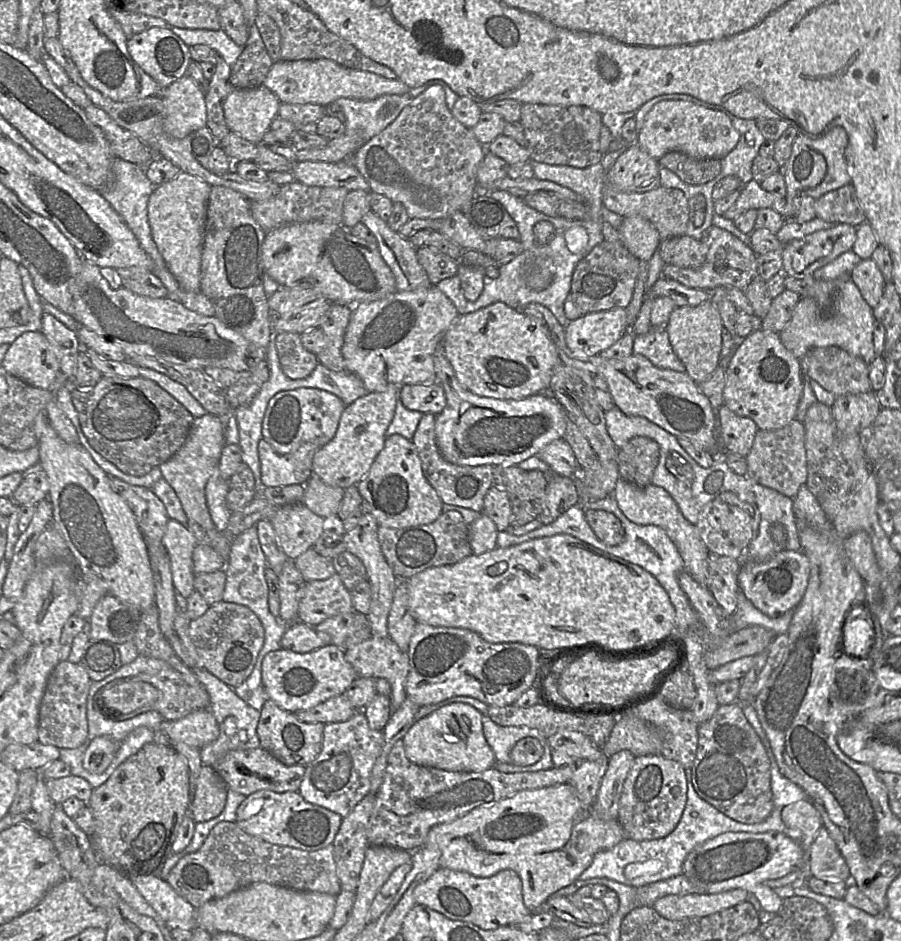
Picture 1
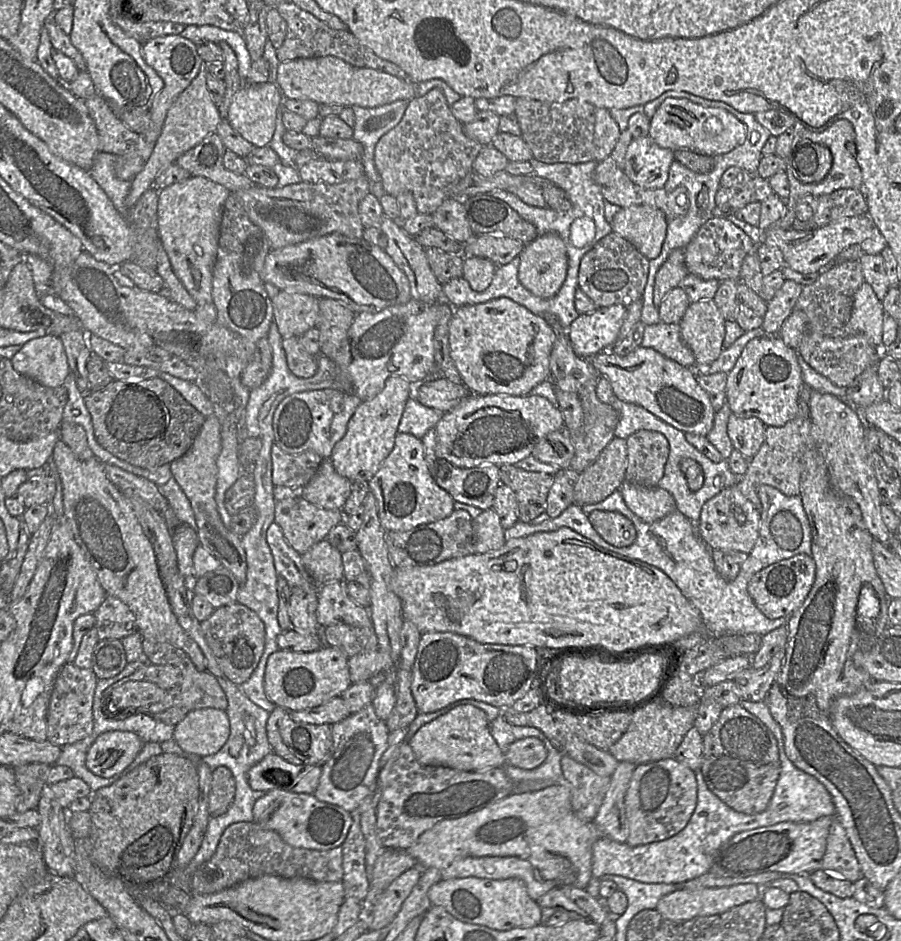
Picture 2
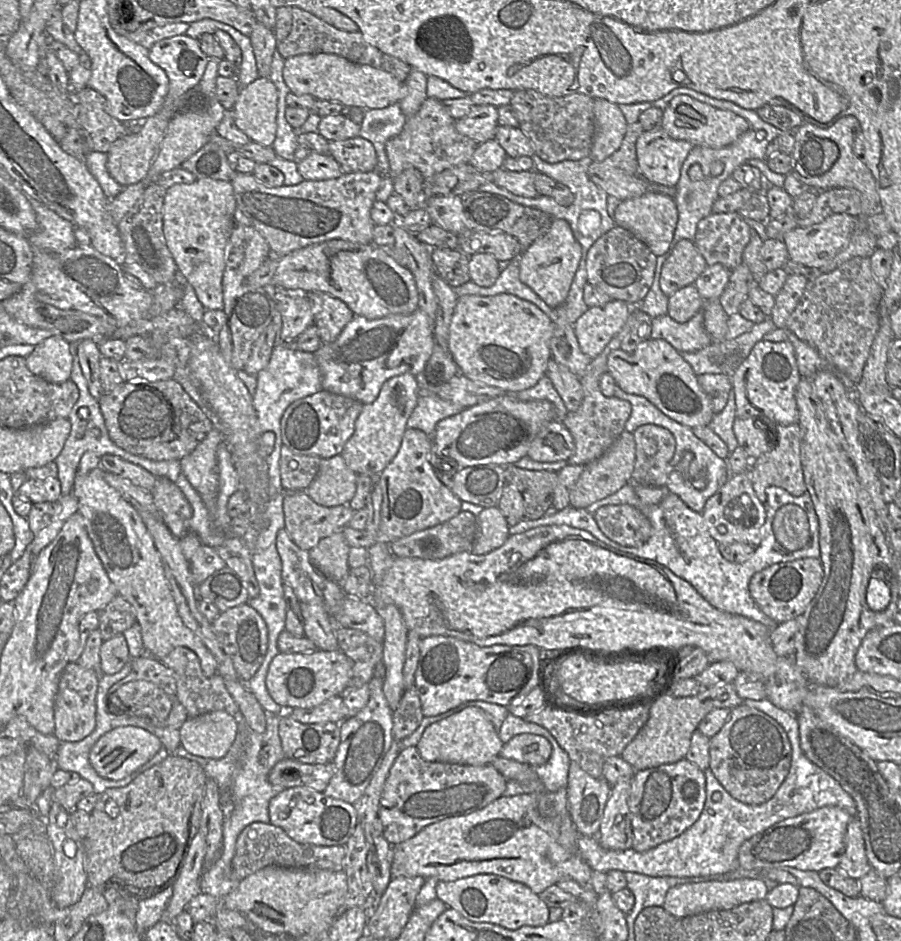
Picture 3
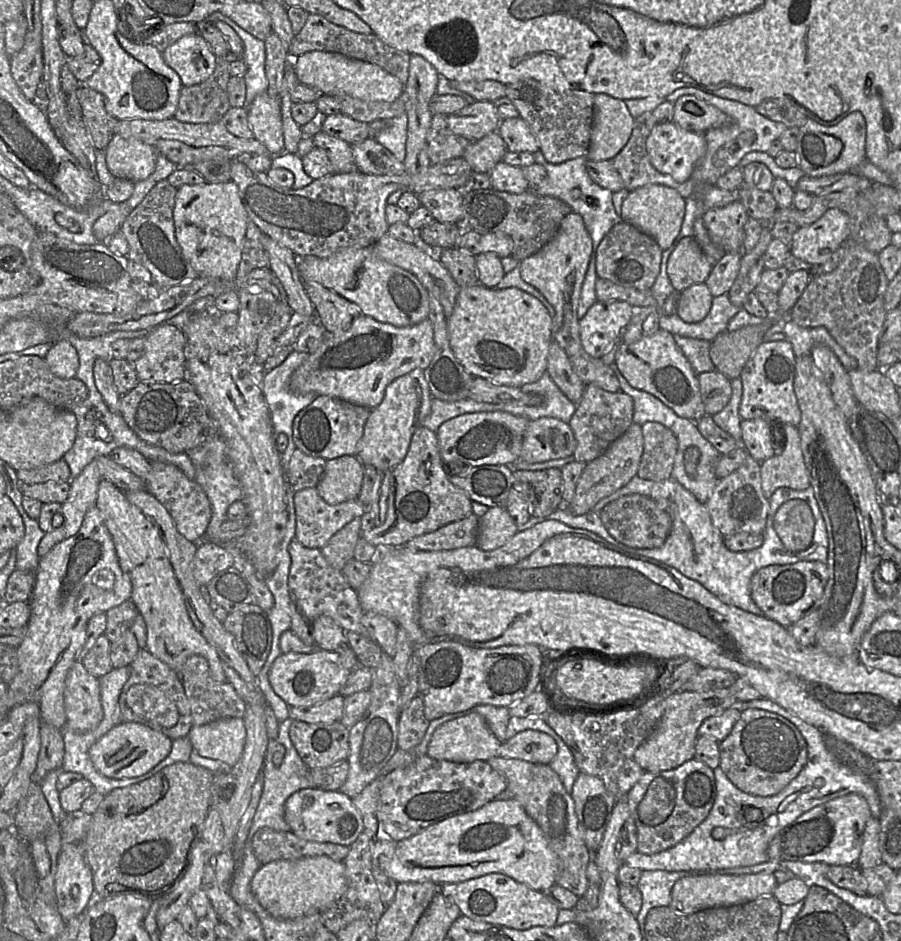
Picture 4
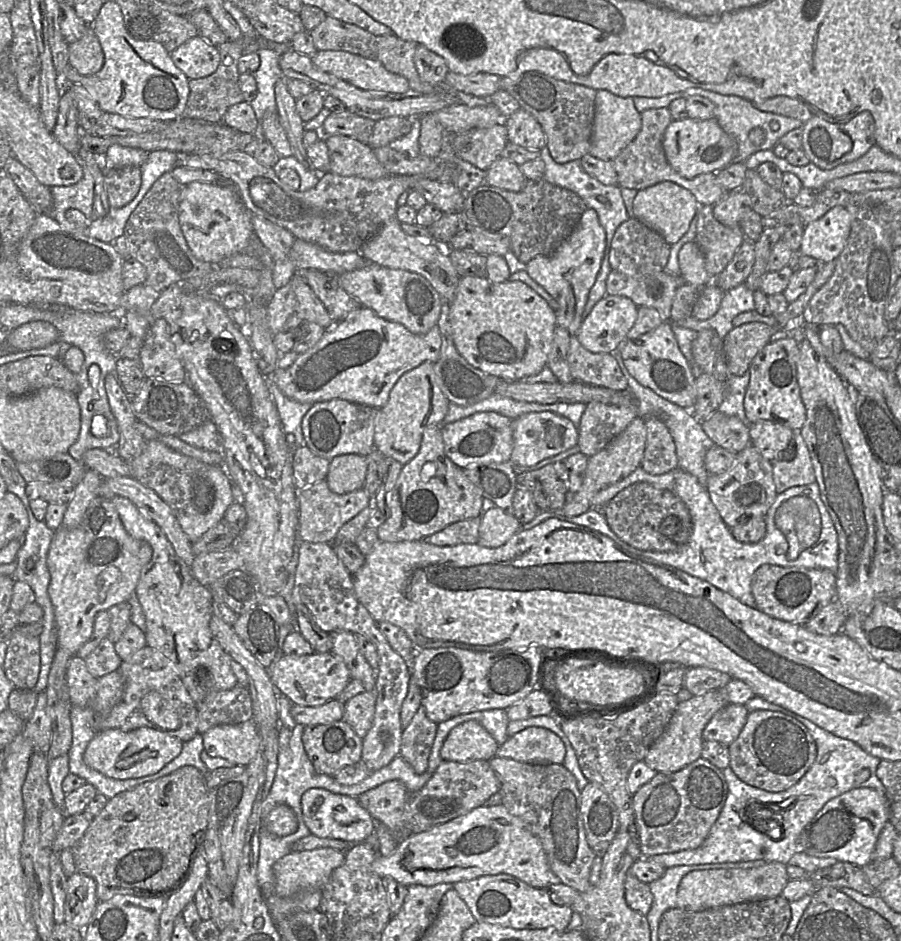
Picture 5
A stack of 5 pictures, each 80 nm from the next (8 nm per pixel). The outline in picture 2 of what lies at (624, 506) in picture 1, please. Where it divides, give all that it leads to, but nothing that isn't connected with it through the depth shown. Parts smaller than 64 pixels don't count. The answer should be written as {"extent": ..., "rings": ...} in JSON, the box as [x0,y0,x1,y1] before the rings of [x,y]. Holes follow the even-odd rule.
{"extent":[619,481,677,523],"rings":[[[624,481],[619,491],[627,507],[642,521],[652,523],[677,510],[673,496],[660,487],[645,487]]]}

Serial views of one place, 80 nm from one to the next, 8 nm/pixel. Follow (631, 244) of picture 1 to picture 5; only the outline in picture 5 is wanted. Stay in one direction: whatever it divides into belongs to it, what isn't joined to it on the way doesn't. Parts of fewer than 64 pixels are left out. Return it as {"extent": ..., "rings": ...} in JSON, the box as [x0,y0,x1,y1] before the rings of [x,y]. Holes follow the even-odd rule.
{"extent":[632,182,699,245],"rings":[[[661,182],[638,191],[632,203],[632,218],[636,218],[663,236],[670,245],[679,241],[688,231],[699,211],[695,196],[672,182]]]}

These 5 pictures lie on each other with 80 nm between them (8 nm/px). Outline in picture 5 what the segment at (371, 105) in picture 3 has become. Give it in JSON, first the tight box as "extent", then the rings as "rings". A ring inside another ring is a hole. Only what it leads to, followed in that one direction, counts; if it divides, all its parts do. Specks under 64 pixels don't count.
{"extent":[311,50,410,93],"rings":[[[342,50],[317,51],[311,56],[315,66],[320,70],[333,74],[363,90],[378,90],[392,93],[404,93],[410,89],[408,81],[388,71],[381,62]]]}

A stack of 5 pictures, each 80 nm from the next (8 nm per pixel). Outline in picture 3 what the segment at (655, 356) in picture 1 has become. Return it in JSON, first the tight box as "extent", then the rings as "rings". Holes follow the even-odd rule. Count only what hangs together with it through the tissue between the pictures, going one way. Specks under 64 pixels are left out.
{"extent":[650,311,712,353],"rings":[[[702,311],[684,323],[676,322],[667,314],[654,318],[650,338],[663,339],[680,353],[695,352],[712,343],[704,327]]]}

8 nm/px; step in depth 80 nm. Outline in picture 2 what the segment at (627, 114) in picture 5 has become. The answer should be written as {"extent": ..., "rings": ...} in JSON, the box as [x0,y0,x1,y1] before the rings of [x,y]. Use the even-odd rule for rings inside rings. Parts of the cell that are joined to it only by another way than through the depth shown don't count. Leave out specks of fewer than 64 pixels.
{"extent":[594,108,620,163],"rings":[[[596,108],[594,161],[599,163],[611,155],[620,134],[620,127],[611,117],[610,110],[606,108]]]}

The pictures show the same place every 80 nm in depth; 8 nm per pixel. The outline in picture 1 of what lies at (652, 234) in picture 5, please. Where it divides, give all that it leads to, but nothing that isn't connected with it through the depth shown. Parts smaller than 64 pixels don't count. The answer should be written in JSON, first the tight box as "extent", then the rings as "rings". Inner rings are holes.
{"extent":[570,240,641,314],"rings":[[[603,240],[575,267],[570,297],[575,301],[582,314],[628,307],[633,296],[641,261],[635,257],[624,242]]]}

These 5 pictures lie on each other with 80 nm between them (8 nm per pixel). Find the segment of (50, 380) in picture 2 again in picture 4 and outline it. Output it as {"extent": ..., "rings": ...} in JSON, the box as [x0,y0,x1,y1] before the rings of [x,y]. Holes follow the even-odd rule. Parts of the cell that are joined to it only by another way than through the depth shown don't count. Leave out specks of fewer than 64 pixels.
{"extent":[43,339,79,378],"rings":[[[58,339],[43,358],[50,371],[59,378],[75,377],[79,367],[79,356],[75,347],[67,340]]]}

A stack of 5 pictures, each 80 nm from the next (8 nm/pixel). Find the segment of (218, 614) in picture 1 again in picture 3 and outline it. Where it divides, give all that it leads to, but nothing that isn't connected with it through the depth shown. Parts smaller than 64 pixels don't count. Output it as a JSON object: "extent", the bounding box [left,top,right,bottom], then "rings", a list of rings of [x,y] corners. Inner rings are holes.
{"extent":[212,604,268,683],"rings":[[[241,604],[222,611],[212,621],[224,652],[231,658],[238,678],[246,683],[258,670],[268,648],[268,628],[263,617],[248,604]]]}

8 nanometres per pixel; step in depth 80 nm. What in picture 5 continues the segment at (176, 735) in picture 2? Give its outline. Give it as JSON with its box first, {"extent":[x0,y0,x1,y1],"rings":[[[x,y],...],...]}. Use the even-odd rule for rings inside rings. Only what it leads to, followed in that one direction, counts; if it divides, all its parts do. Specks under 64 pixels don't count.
{"extent":[202,720,261,766],"rings":[[[253,720],[214,726],[202,738],[209,756],[222,757],[233,765],[246,766],[261,750],[261,735]]]}

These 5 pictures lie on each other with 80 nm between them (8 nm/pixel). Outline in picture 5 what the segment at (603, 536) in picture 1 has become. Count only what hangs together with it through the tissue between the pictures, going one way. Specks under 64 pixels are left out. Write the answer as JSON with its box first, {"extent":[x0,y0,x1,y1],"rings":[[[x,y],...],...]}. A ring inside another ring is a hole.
{"extent":[603,482,693,552],"rings":[[[647,482],[635,483],[612,498],[603,515],[610,529],[621,540],[638,550],[669,552],[684,545],[693,529],[693,522],[685,503],[672,491]]]}

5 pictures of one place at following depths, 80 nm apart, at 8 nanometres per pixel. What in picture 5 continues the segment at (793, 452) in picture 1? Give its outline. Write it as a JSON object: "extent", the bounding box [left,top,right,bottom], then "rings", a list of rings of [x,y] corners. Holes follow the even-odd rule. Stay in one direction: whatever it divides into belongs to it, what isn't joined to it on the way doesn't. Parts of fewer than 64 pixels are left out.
{"extent":[773,430,816,493],"rings":[[[793,430],[793,441],[796,448],[792,460],[774,461],[773,481],[777,493],[795,486],[805,486],[816,482],[811,457],[800,430]]]}

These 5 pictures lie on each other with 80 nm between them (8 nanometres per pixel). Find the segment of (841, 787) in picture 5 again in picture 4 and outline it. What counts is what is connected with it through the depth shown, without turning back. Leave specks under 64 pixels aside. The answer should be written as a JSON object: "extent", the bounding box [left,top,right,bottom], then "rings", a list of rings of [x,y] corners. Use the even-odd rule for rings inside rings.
{"extent":[624,697,882,872],"rings":[[[764,697],[739,703],[742,710],[767,710],[793,723],[807,743],[808,757],[805,766],[781,792],[769,797],[745,793],[729,780],[721,768],[712,769],[716,781],[716,797],[708,816],[675,846],[655,854],[636,851],[625,860],[624,865],[642,871],[675,872],[714,871],[766,863],[769,861],[769,843],[784,827],[812,808],[851,793],[863,796],[872,816],[878,819],[882,803],[874,784],[867,776],[852,770],[833,755],[824,742],[821,730]]]}

